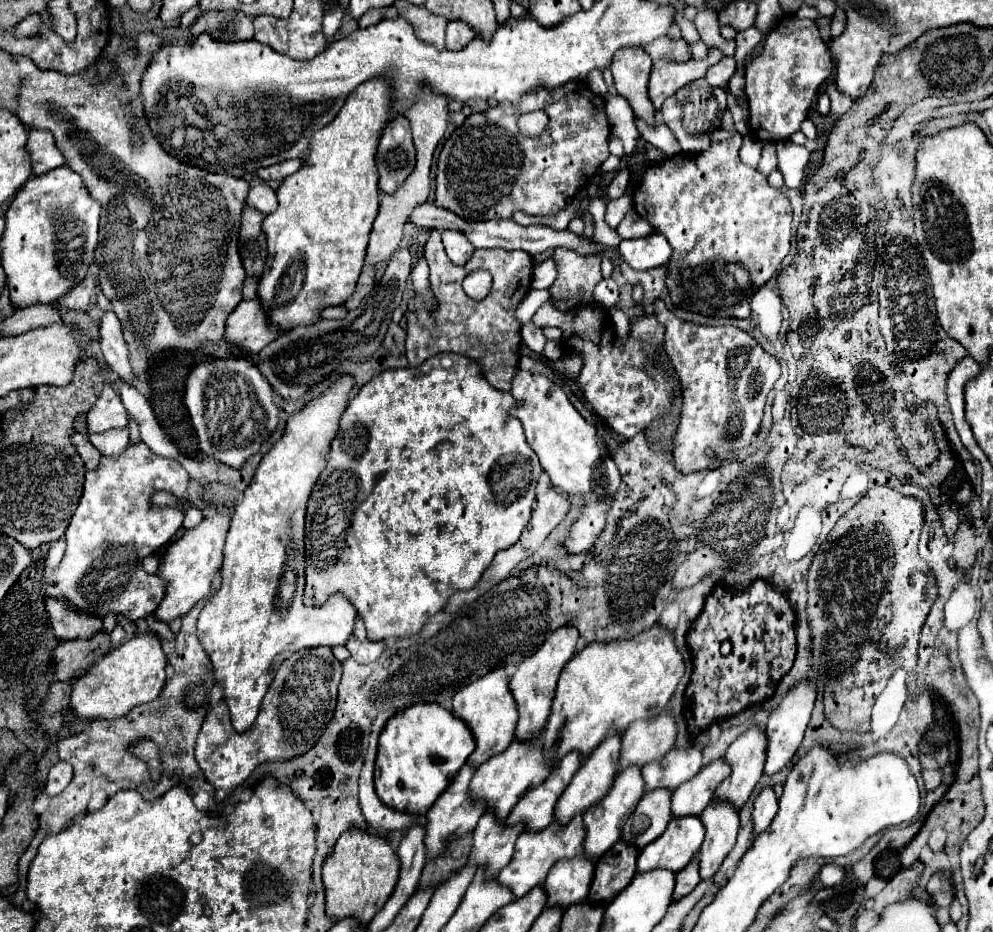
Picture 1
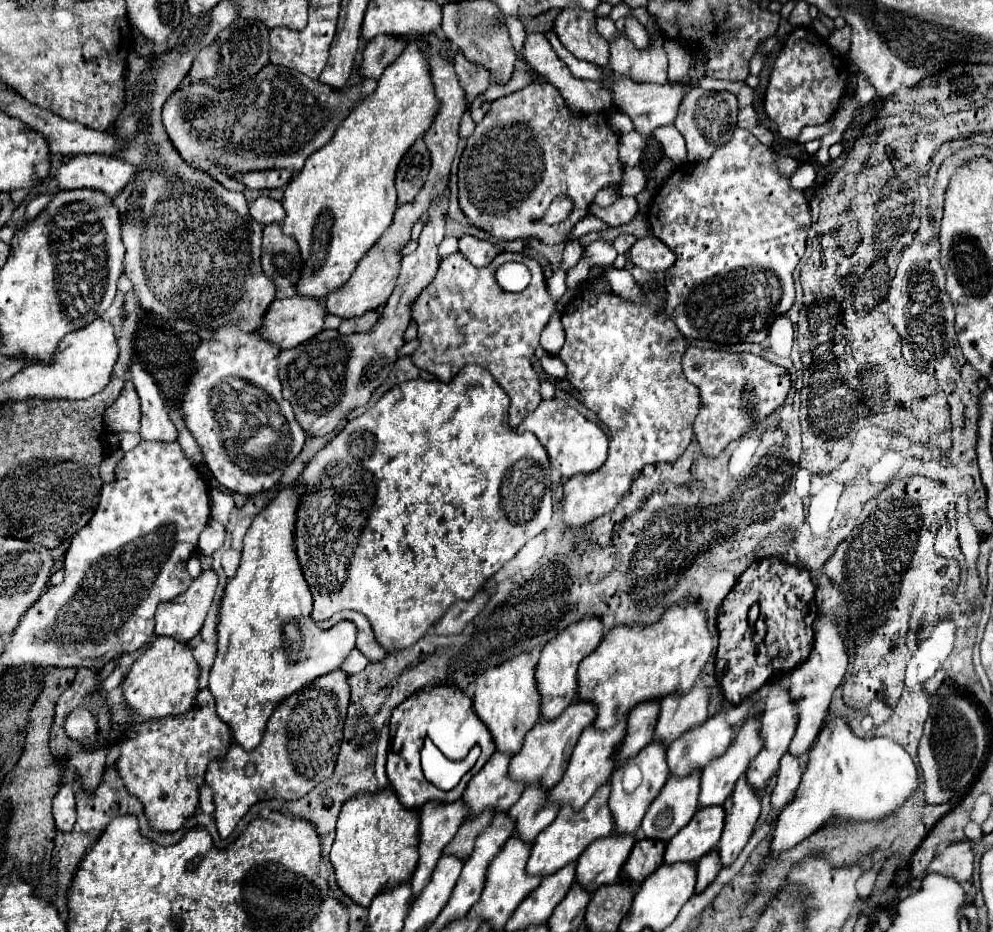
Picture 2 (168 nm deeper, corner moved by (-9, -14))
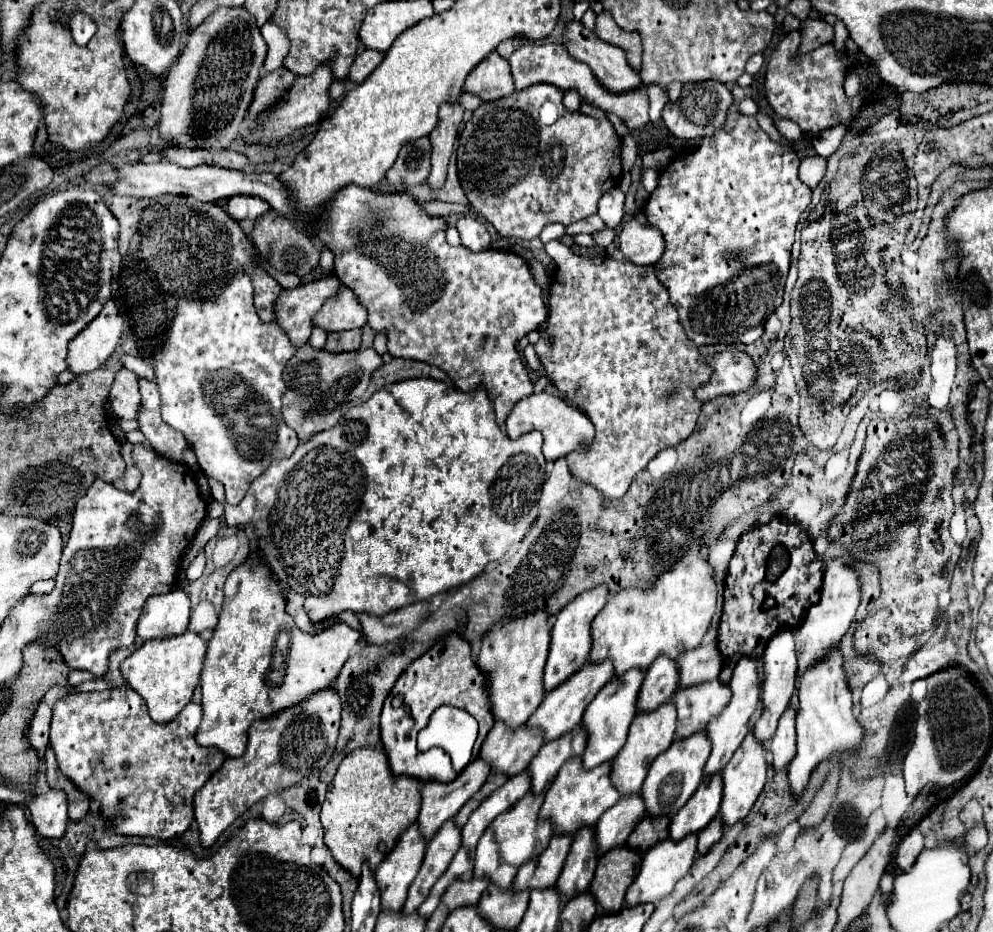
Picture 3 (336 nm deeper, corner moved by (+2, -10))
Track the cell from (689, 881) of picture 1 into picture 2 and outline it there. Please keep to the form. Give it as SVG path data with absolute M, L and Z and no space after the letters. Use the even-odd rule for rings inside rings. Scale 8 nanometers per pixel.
M715 850L709 856L703 856L697 862L697 886L695 886L695 894L703 892L715 880L715 876L719 874L719 870L721 870L721 862L719 862Z

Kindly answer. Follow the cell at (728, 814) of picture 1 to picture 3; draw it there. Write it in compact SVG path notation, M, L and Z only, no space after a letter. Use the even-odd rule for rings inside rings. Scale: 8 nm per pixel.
M750 730L746 734L746 740L742 742L742 746L734 752L734 758L728 762L726 770L722 770L722 778L724 778L724 792L722 792L722 804L720 804L720 818L724 820L724 826L730 828L734 826L734 822L740 822L746 818L746 814L750 812L752 804L756 802L758 794L764 788L766 782L766 748L762 746L762 742L756 740L754 730Z

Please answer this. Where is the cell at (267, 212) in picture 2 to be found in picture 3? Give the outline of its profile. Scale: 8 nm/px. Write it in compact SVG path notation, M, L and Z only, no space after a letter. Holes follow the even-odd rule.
M238 194L238 196L230 196L228 198L228 204L226 204L226 212L230 218L242 222L242 220L250 220L254 222L258 216L266 214L270 210L270 206L262 200L262 198L256 198L256 196L244 196L244 194Z

